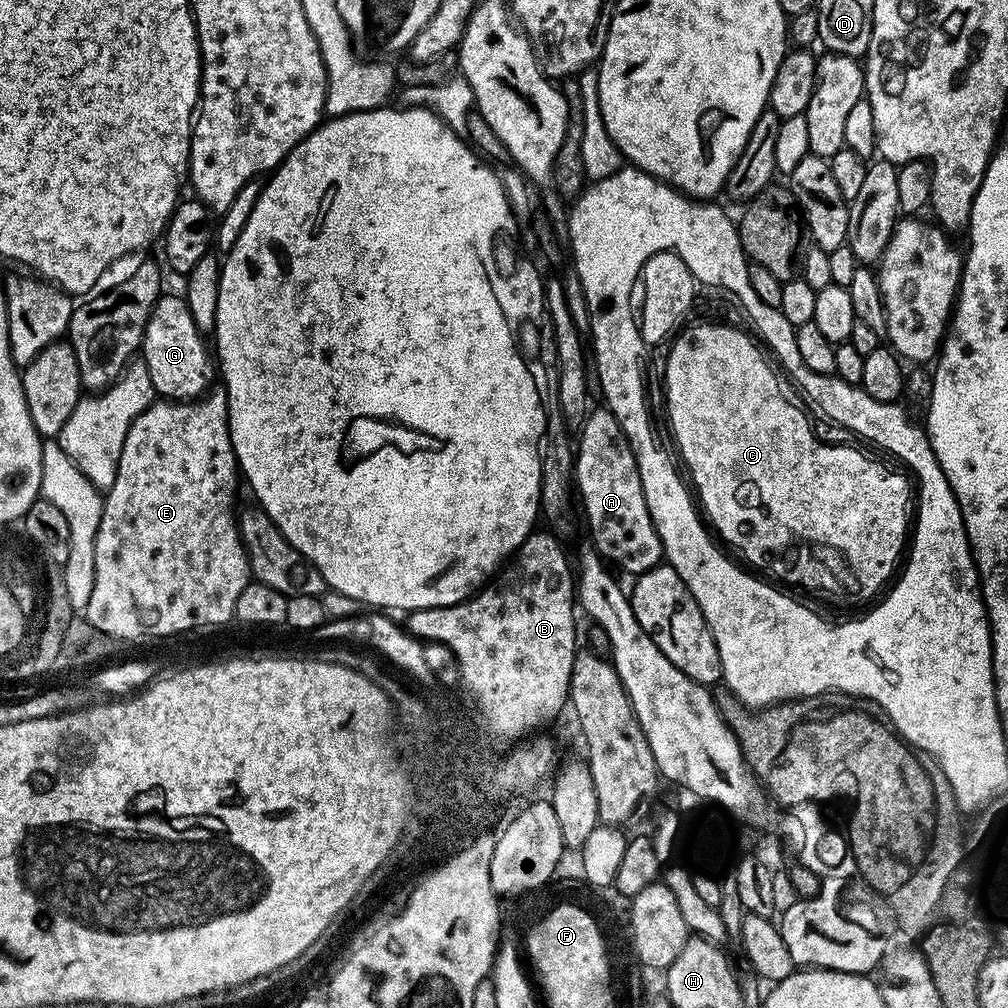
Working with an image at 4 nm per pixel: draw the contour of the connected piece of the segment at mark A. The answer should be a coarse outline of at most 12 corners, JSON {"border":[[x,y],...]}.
{"border":[[593,407],[574,488],[595,551],[631,574],[661,563],[632,443]]}

